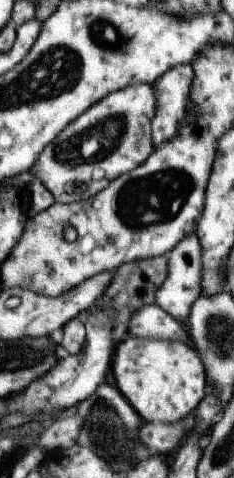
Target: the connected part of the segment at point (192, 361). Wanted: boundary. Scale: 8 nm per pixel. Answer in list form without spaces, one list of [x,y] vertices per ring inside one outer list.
[[[127,336],[114,345],[109,370],[116,388],[144,422],[173,423],[192,413],[206,394],[207,380],[197,351],[184,341]]]

